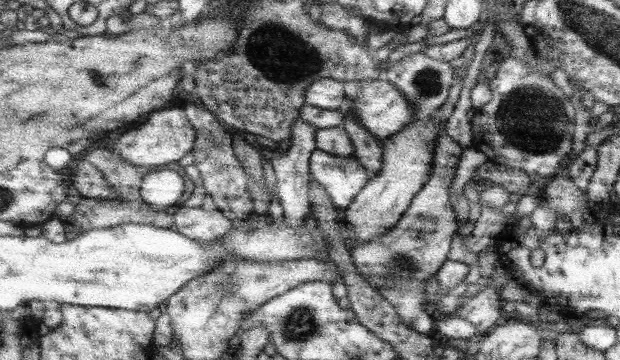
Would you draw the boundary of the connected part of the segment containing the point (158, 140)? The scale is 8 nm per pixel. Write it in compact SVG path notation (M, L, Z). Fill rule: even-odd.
M179 107L163 108L159 112L150 114L147 121L136 129L123 131L123 134L114 136L110 146L125 162L149 168L149 166L165 166L171 162L178 163L184 160L193 150L197 136L197 130L187 118L186 110L181 110Z

